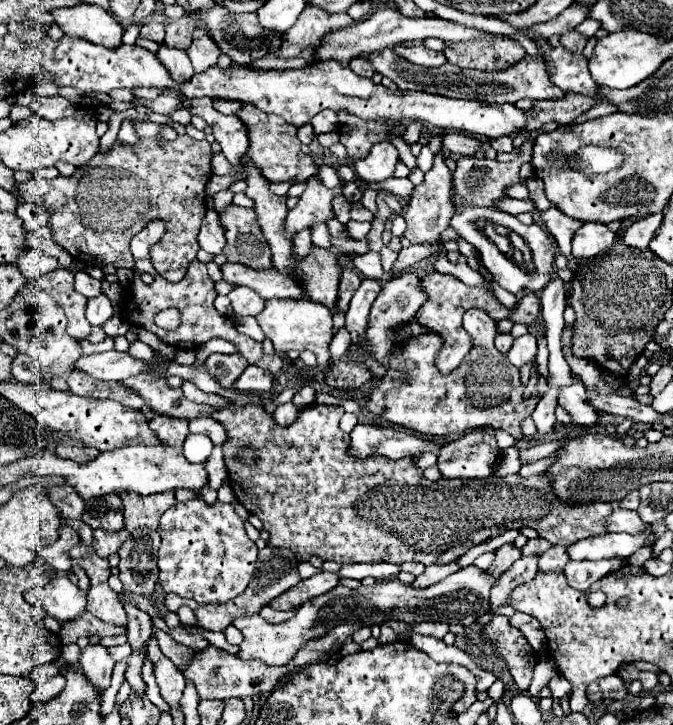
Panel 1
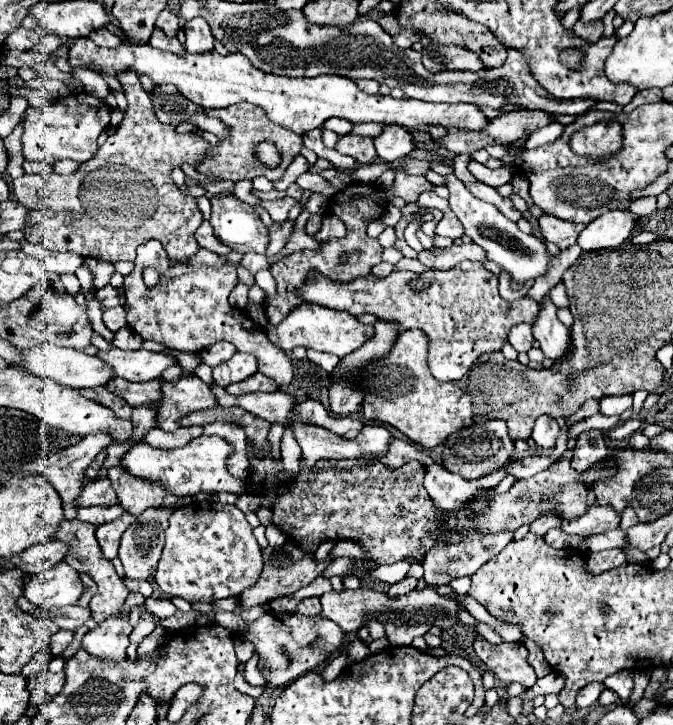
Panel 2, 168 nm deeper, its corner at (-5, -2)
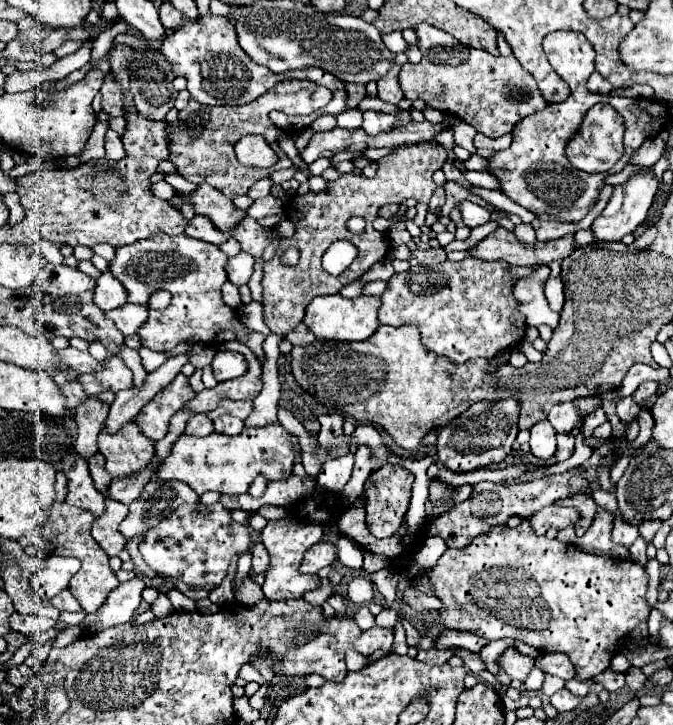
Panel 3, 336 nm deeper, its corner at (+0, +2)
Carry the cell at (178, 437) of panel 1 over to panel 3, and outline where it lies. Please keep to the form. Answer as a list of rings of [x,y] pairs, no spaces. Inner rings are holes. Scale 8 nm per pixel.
[[[205,414],[191,416],[189,424],[185,428],[185,434],[191,434],[191,436],[207,436],[211,432],[213,432],[213,420],[207,418]]]

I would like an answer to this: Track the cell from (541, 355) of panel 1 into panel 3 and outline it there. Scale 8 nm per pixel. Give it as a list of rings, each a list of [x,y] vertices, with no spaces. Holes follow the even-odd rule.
[[[535,266],[527,278],[515,284],[515,298],[521,302],[521,312],[528,326],[548,325],[556,328],[560,314],[552,311],[544,294],[545,282],[549,278],[549,266]]]

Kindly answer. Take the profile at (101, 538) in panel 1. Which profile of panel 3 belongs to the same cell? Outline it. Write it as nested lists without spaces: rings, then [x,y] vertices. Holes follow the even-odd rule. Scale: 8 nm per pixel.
[[[107,498],[107,508],[105,508],[103,516],[99,516],[99,518],[95,520],[95,524],[93,524],[91,534],[93,534],[95,542],[97,542],[109,556],[117,556],[117,554],[125,548],[125,544],[127,544],[127,540],[125,540],[123,534],[119,532],[119,524],[121,524],[121,520],[127,516],[127,512],[129,512],[129,508],[127,508],[125,504]]]

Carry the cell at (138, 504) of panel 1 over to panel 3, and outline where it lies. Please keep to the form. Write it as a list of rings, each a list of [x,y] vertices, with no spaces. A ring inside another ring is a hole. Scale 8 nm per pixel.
[[[127,422],[117,434],[99,432],[99,452],[107,460],[107,472],[113,478],[123,478],[149,466],[155,442],[147,440],[135,422]]]

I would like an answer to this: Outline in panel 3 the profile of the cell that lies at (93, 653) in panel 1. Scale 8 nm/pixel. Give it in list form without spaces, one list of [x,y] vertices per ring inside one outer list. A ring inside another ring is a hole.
[[[133,578],[129,582],[119,584],[107,598],[107,602],[95,614],[87,614],[83,620],[83,630],[87,634],[97,632],[99,628],[109,628],[115,624],[125,624],[135,616],[137,606],[141,604],[141,592],[145,582],[141,578]]]

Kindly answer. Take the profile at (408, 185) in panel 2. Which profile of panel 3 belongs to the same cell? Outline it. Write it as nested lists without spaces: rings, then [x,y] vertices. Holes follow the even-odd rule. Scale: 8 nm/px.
[[[437,142],[407,144],[395,148],[389,156],[381,158],[377,162],[379,166],[377,174],[371,180],[361,174],[343,174],[335,182],[327,182],[325,190],[319,194],[315,192],[309,192],[305,196],[291,194],[283,210],[287,218],[295,224],[297,232],[293,238],[283,238],[277,246],[275,256],[263,266],[263,308],[265,308],[265,322],[269,330],[279,336],[287,336],[297,324],[301,324],[305,316],[305,308],[315,296],[337,294],[345,284],[355,282],[359,276],[363,276],[373,264],[385,260],[389,252],[389,238],[387,234],[381,234],[371,226],[377,216],[377,210],[391,202],[405,202],[407,198],[429,204],[429,198],[437,188],[431,176],[447,162],[447,158],[449,158],[447,150]],[[353,216],[361,216],[367,222],[367,230],[359,236],[351,234],[345,226],[347,220]],[[335,240],[347,240],[359,250],[353,264],[339,276],[331,276],[329,272],[323,270],[322,266],[322,256]],[[289,246],[301,250],[301,258],[293,268],[283,266],[279,260]]]

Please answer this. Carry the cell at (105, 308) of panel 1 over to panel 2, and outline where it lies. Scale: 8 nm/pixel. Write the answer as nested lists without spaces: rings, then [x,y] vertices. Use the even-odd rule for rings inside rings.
[[[122,306],[108,308],[108,310],[104,310],[102,320],[104,320],[104,324],[106,324],[106,326],[108,326],[112,332],[116,332],[118,328],[126,326],[126,310],[124,310]]]

